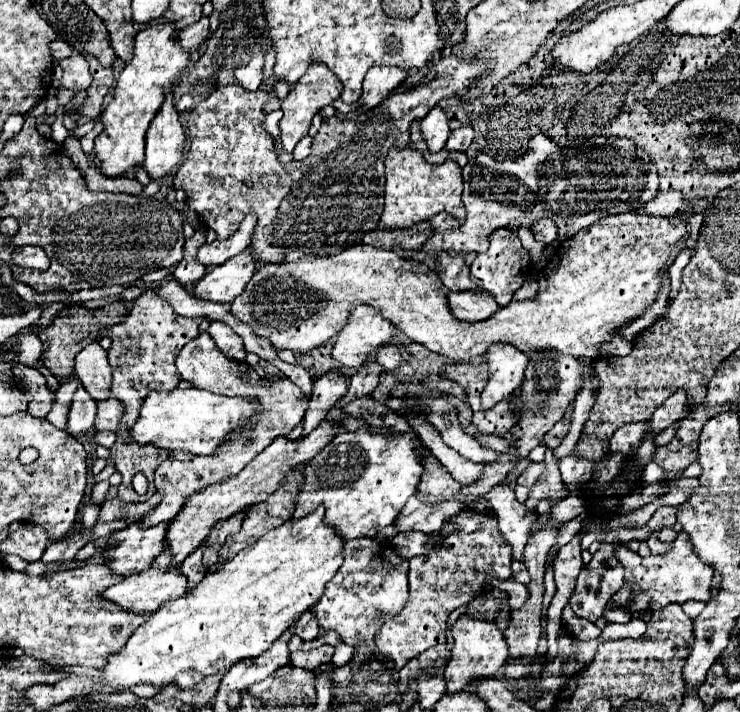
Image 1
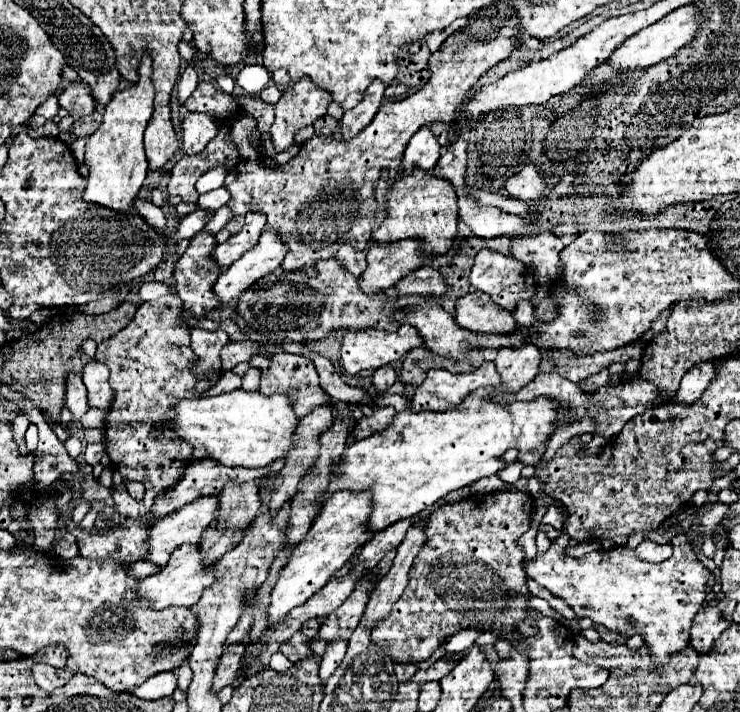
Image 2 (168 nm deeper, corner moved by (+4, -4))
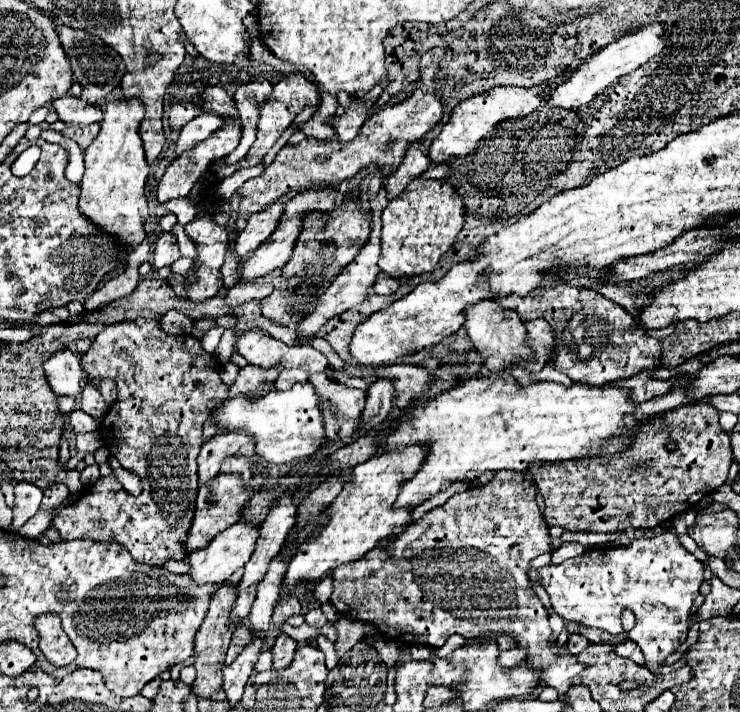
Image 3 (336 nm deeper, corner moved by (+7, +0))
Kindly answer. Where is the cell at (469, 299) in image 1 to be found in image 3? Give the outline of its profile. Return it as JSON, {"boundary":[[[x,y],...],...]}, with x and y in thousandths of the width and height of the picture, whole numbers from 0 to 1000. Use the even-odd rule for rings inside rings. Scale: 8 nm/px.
{"boundary":[[[649,421],[649,427],[632,430],[627,435],[627,461],[638,478],[638,483],[643,486],[643,492],[649,494],[654,514],[662,522],[673,522],[681,514],[692,511],[697,503],[716,503],[719,492],[711,486],[711,461],[708,452],[700,447],[697,438],[678,433],[670,421]]]}

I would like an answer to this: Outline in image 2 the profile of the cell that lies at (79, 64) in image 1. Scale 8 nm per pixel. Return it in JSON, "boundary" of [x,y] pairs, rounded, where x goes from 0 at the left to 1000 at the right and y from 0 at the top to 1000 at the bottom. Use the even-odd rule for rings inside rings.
{"boundary":[[[96,115],[80,132],[80,149],[88,152],[99,163],[99,169],[109,169],[128,154],[128,140],[115,118]]]}

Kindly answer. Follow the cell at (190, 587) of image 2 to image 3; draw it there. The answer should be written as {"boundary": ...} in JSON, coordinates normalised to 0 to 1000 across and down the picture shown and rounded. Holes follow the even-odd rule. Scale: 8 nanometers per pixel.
{"boundary":[[[319,733],[311,742],[305,742],[303,747],[297,747],[295,753],[289,753],[278,770],[273,772],[262,772],[254,775],[249,784],[249,792],[257,795],[254,809],[259,809],[259,815],[270,823],[276,820],[300,820],[305,817],[324,795],[330,795],[343,770],[346,770],[346,756],[349,756],[349,739],[335,739],[330,733]]]}

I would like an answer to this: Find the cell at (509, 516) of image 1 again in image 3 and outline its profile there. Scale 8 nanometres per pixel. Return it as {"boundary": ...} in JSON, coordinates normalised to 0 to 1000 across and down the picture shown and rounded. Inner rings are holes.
{"boundary":[[[900,744],[884,750],[881,756],[857,756],[851,767],[841,770],[797,770],[778,784],[762,787],[759,792],[738,792],[727,798],[727,806],[732,823],[743,837],[749,860],[757,862],[762,871],[811,882],[830,893],[838,893],[843,890],[838,862],[843,854],[851,854],[859,862],[859,879],[849,888],[849,896],[865,907],[873,924],[873,938],[889,947],[903,921],[908,921],[922,907],[922,902],[927,902],[930,860],[951,815],[951,792],[919,764],[911,744]]]}

